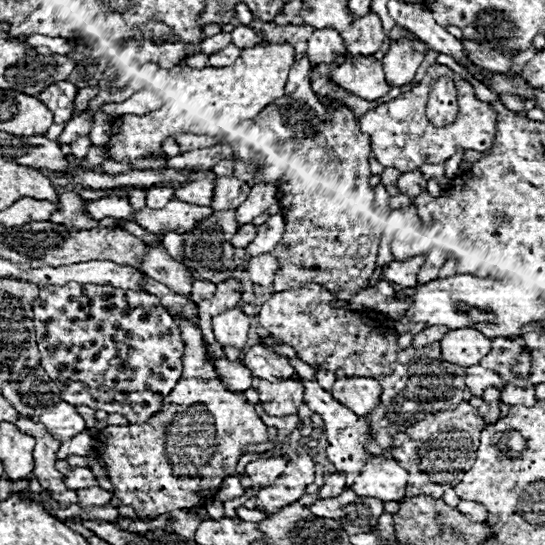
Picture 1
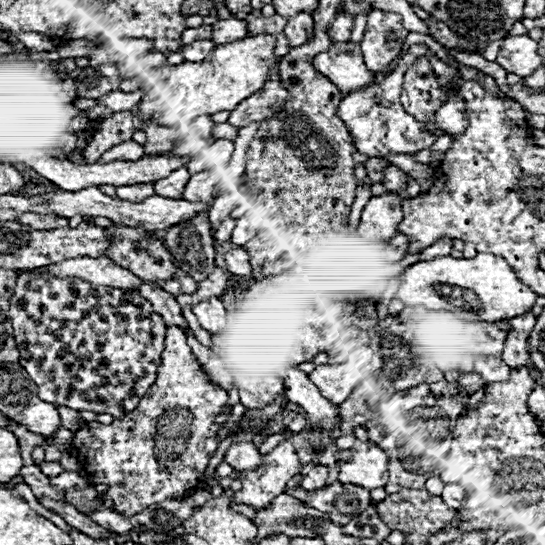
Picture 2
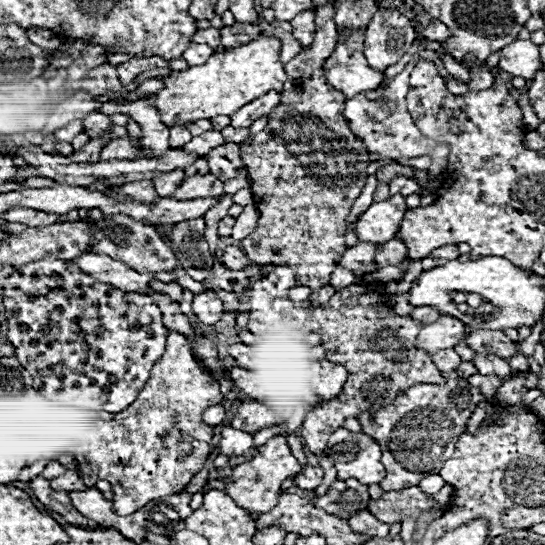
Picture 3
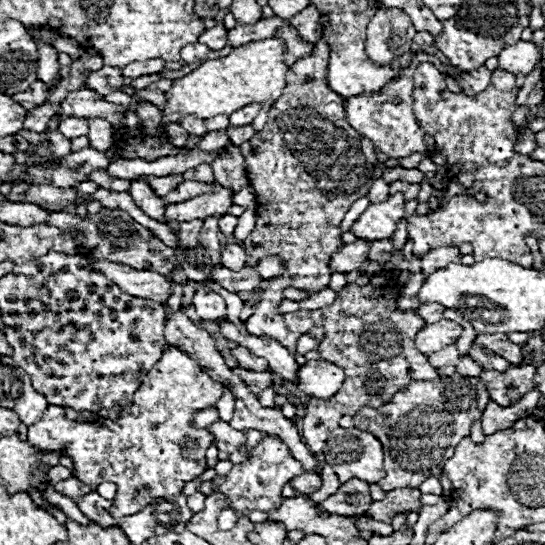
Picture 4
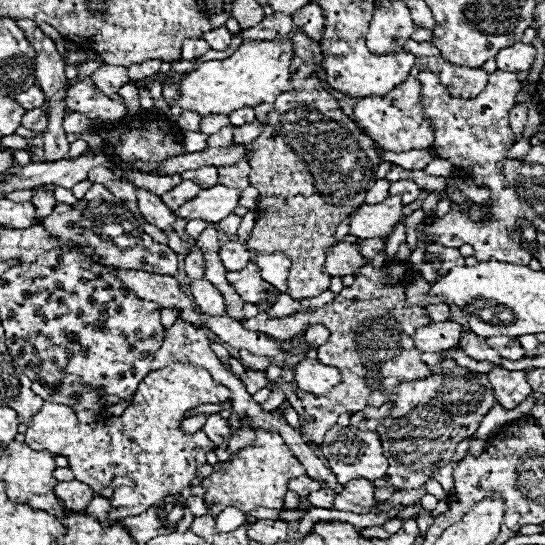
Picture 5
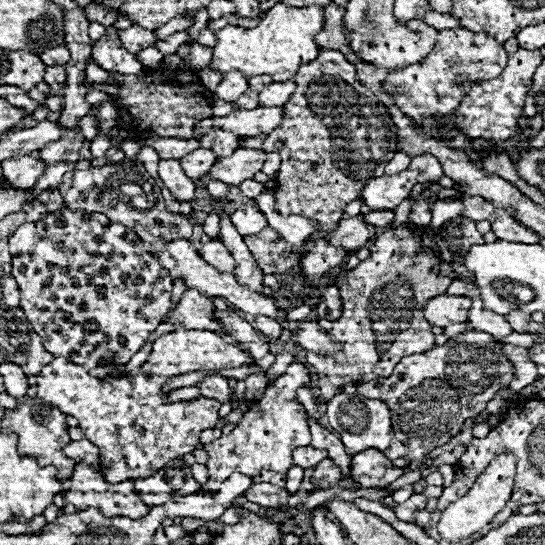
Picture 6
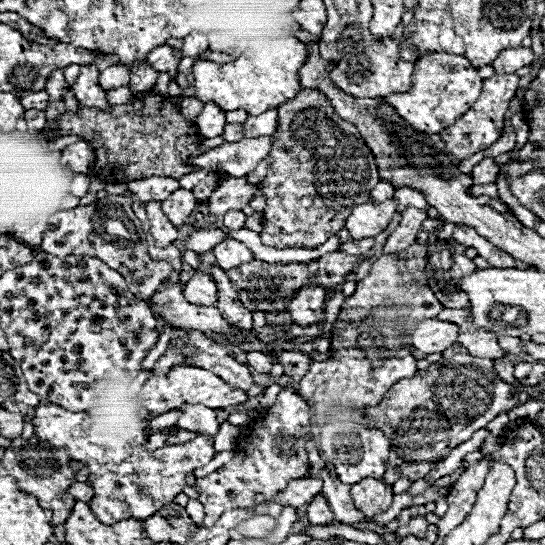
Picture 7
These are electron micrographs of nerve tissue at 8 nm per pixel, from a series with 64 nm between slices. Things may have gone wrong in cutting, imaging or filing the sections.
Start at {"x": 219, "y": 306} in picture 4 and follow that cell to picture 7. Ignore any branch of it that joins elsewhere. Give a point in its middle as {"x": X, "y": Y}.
{"x": 200, "y": 290}

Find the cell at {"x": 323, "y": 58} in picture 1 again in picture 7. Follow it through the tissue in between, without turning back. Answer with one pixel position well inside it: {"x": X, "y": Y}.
{"x": 310, "y": 14}

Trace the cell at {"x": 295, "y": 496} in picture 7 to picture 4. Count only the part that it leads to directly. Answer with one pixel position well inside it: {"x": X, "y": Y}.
{"x": 307, "y": 483}

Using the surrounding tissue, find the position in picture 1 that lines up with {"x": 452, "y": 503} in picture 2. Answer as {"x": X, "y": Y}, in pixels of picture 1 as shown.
{"x": 468, "y": 517}

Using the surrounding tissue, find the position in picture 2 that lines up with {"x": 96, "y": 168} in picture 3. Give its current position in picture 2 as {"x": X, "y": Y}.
{"x": 99, "y": 171}

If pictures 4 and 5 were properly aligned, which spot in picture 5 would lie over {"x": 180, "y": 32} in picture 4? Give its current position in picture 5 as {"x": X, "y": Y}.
{"x": 180, "y": 32}

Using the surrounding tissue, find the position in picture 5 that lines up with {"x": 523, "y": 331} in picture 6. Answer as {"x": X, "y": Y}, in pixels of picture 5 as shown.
{"x": 512, "y": 354}

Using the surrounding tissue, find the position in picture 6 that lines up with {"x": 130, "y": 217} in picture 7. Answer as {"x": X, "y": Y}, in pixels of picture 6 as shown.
{"x": 147, "y": 178}

